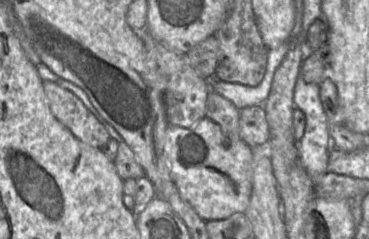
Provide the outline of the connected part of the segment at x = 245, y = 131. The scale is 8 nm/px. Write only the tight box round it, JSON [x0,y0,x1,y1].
[240,102,270,148]

